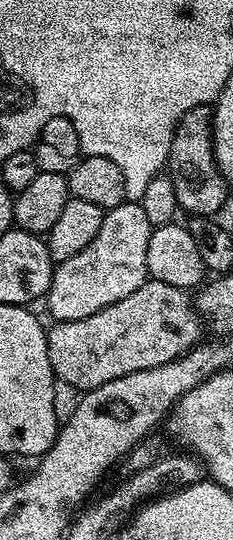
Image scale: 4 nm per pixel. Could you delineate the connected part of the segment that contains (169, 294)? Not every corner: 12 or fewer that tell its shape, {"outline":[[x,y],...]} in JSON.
{"outline":[[148,278],[46,329],[56,381],[85,393],[201,340],[192,299]]}

